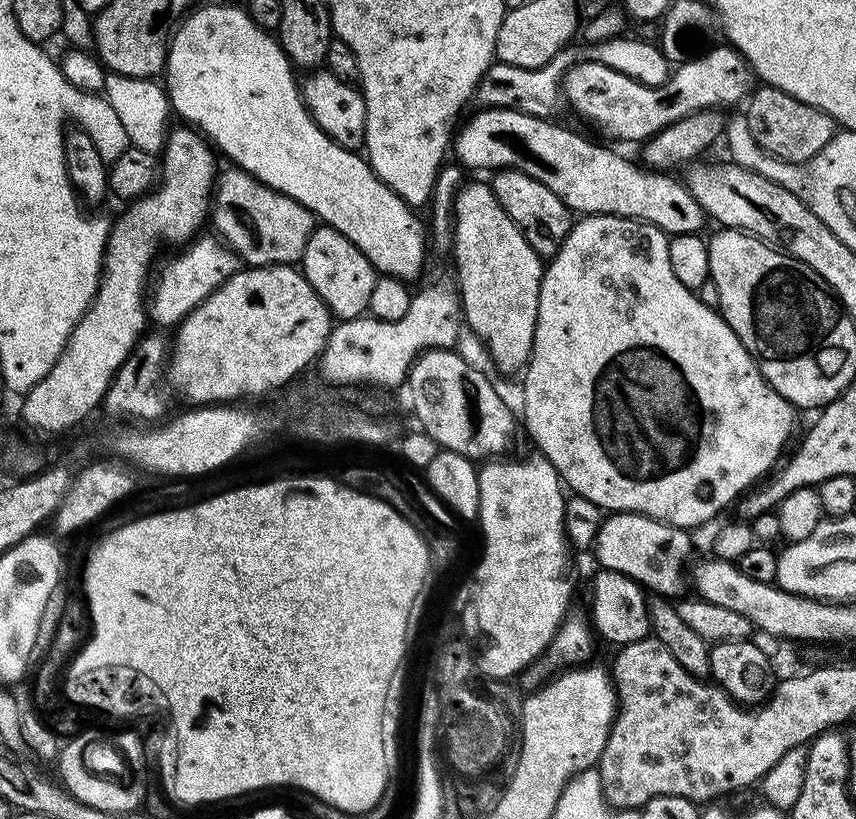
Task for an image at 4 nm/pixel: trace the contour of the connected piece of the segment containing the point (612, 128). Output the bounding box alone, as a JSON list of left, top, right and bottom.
[561,44,754,144]

